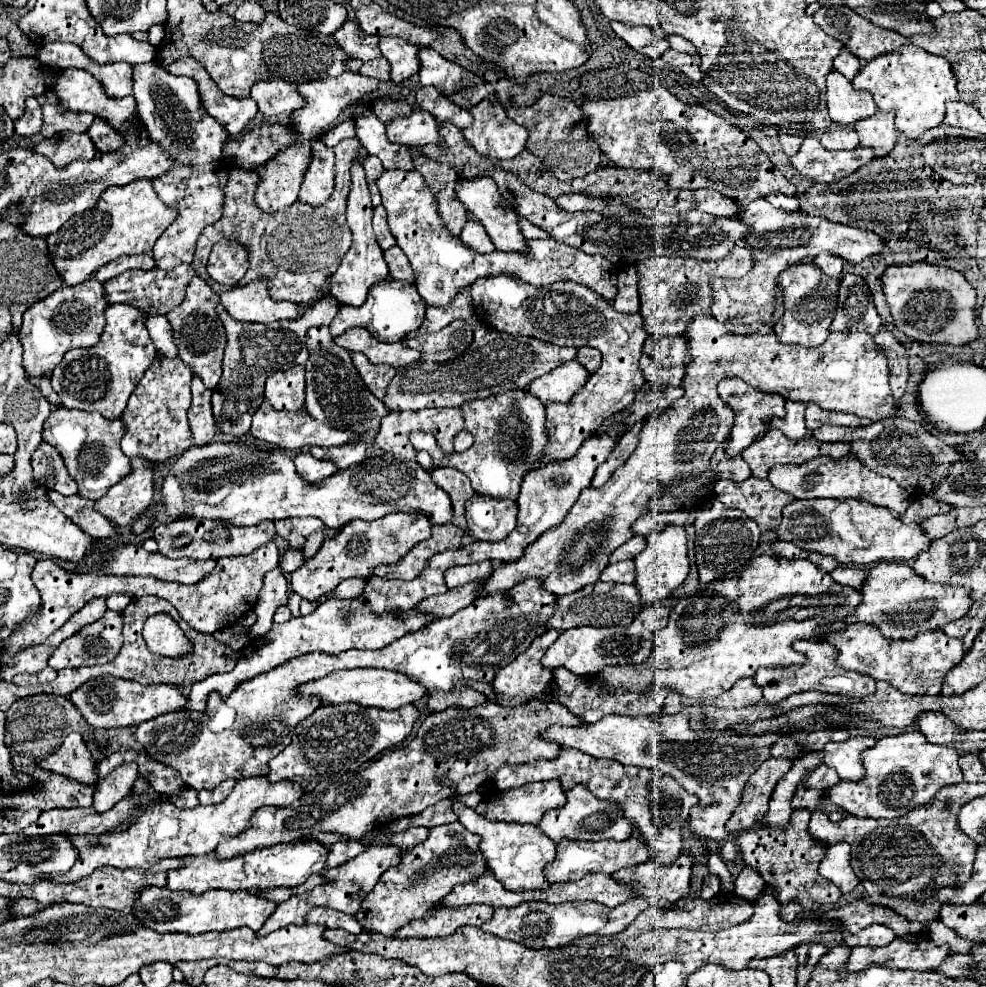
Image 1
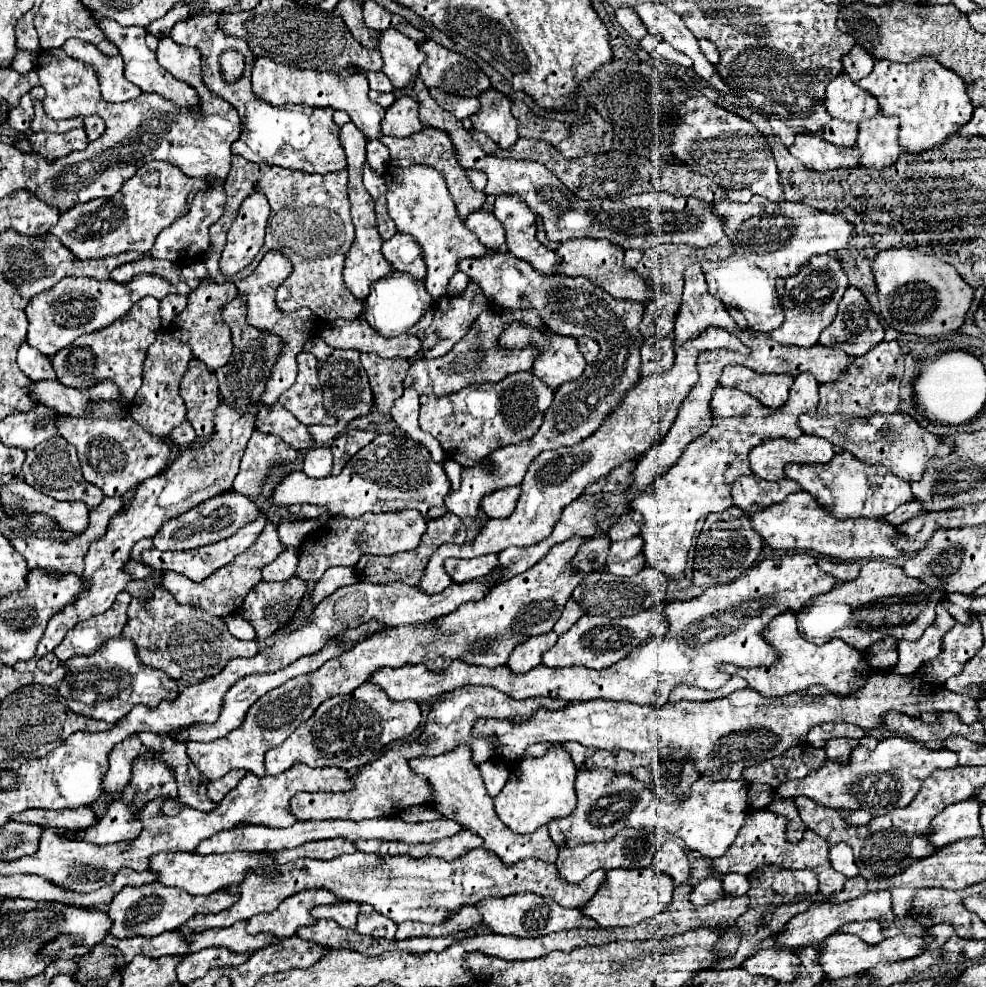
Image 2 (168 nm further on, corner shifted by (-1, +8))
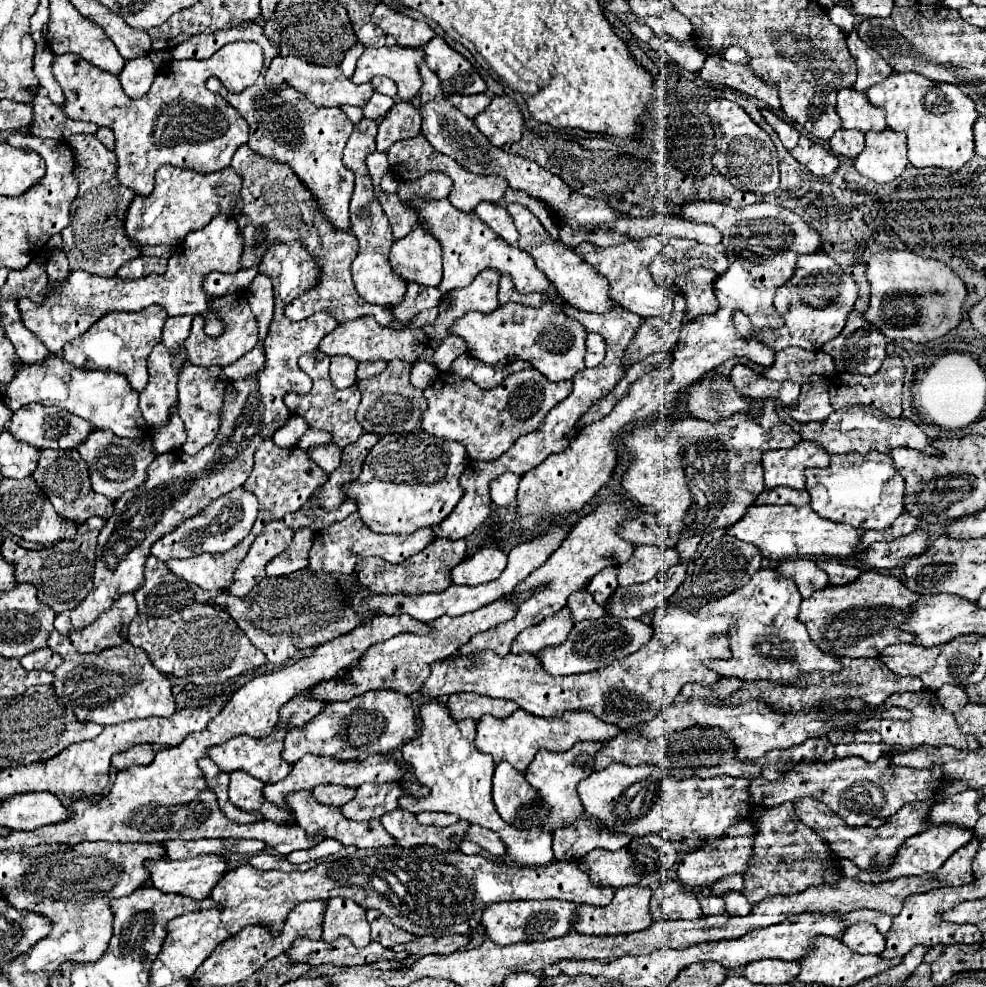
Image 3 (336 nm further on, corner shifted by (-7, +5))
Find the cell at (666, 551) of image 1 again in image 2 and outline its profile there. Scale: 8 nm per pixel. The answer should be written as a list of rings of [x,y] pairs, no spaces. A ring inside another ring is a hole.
[[[812,375],[796,377],[790,389],[790,397],[780,409],[771,409],[762,403],[756,405],[754,397],[744,391],[716,387],[710,401],[710,429],[704,435],[696,437],[690,447],[684,449],[674,467],[664,475],[658,475],[652,485],[646,487],[644,493],[634,497],[630,503],[630,507],[644,517],[642,537],[648,563],[668,577],[680,575],[686,567],[686,557],[692,545],[696,523],[700,519],[704,521],[710,513],[722,513],[732,507],[732,483],[742,475],[752,475],[748,461],[750,449],[766,440],[778,438],[778,435],[786,439],[798,439],[802,431],[798,431],[796,419],[802,413],[814,415],[818,399],[818,381]]]

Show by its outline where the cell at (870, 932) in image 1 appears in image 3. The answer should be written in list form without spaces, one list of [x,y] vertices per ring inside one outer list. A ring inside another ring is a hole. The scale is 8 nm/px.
[[[858,922],[858,924],[852,924],[842,942],[852,950],[852,952],[858,952],[858,954],[880,954],[884,950],[884,934],[878,932],[878,928],[874,924],[868,924],[868,922]]]

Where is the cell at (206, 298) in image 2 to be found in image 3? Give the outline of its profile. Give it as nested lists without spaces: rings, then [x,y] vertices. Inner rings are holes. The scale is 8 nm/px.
[[[228,294],[228,296],[216,298],[216,302],[212,302],[212,306],[216,306],[216,314],[220,314],[220,318],[224,318],[224,334],[220,334],[220,338],[208,338],[208,334],[204,334],[204,318],[194,318],[190,336],[186,338],[184,346],[188,350],[188,360],[192,364],[196,364],[196,366],[218,364],[224,368],[254,348],[254,344],[258,340],[258,326],[256,326],[256,318],[250,312],[250,306],[242,294]]]

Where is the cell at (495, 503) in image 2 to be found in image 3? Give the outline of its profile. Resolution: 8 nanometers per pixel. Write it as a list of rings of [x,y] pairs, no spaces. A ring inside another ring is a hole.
[[[510,472],[498,476],[496,480],[492,480],[492,484],[490,484],[490,496],[492,496],[494,506],[502,508],[502,506],[512,504],[516,500],[518,482],[520,482],[520,476],[510,474]]]

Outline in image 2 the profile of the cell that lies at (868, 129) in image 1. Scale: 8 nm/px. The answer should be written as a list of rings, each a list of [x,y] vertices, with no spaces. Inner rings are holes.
[[[882,113],[874,115],[874,119],[866,119],[866,123],[860,123],[856,141],[856,149],[860,151],[858,165],[868,169],[884,169],[894,165],[902,153],[898,129],[898,119]]]

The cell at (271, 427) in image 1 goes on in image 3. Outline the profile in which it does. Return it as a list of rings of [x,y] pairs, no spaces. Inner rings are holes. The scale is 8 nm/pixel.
[[[292,414],[290,418],[288,418],[288,422],[284,422],[284,426],[280,426],[280,430],[276,430],[276,434],[272,436],[272,440],[274,440],[274,444],[278,444],[278,446],[296,446],[298,444],[298,440],[306,434],[310,430],[310,426],[308,426],[308,422],[304,422],[304,418],[300,418],[300,416],[296,416],[296,414]]]

